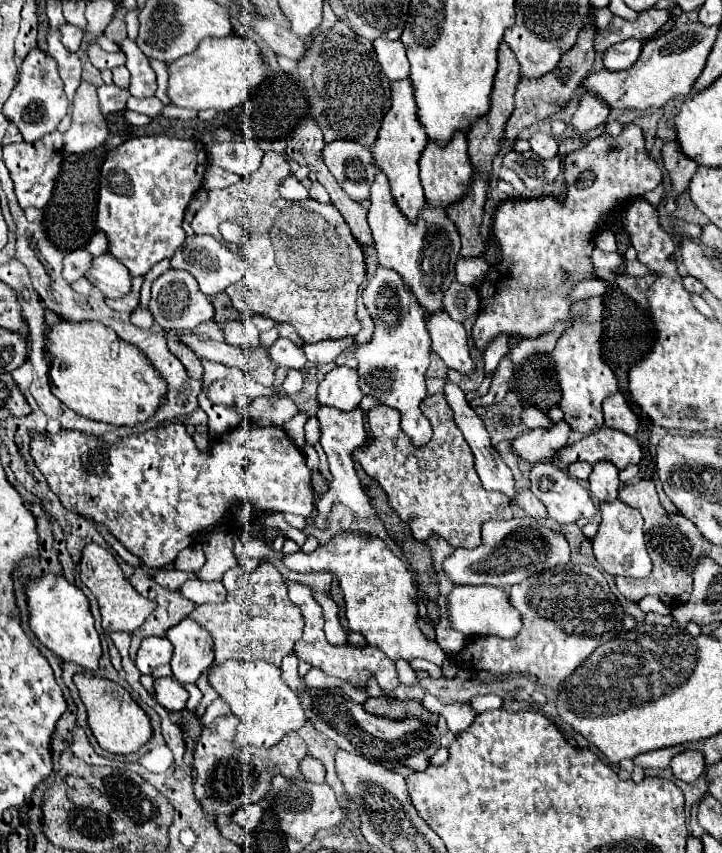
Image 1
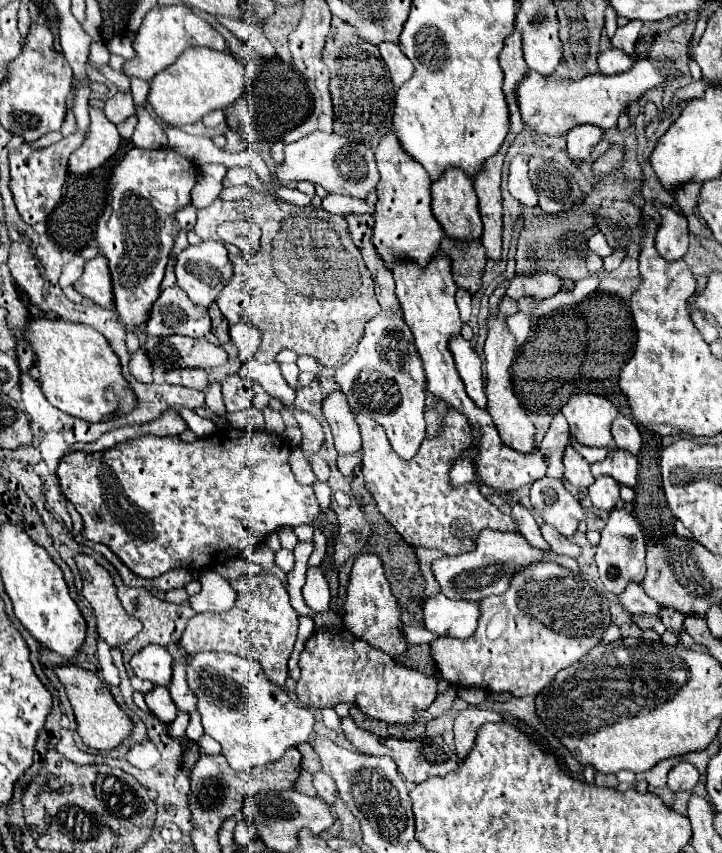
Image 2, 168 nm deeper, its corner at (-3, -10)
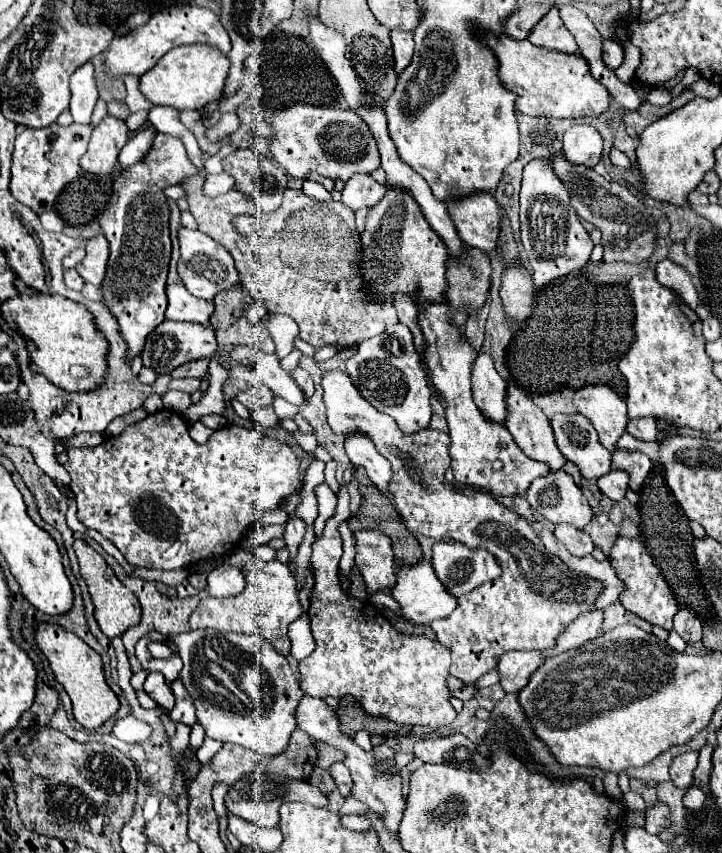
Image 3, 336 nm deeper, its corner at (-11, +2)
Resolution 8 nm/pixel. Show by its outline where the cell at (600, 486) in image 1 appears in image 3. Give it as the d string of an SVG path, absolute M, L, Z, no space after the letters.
M611 470L609 474L605 474L605 476L601 476L597 480L597 486L599 486L599 490L607 498L611 498L613 502L617 502L617 500L623 500L625 498L627 482L629 482L627 472L623 472L623 470Z

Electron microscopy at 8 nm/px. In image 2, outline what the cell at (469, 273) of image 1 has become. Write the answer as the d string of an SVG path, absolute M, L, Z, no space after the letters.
M463 288L457 290L457 306L459 306L461 314L463 314L463 322L469 322L469 314L471 314L471 294L467 290L463 290Z

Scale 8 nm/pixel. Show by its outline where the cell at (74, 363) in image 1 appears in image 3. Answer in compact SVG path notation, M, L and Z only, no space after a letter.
M19 294L1 306L1 312L13 330L19 330L27 338L29 356L35 370L39 370L49 382L67 392L95 390L97 380L85 376L87 364L107 364L109 340L95 328L91 312L83 304L51 294Z

